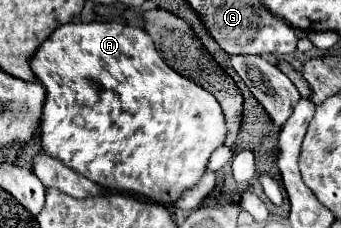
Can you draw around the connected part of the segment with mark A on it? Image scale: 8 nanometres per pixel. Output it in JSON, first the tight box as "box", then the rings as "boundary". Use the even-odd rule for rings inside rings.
{"box":[30,22,226,203],"boundary":[[[90,22],[90,23],[66,23],[62,27],[58,27],[36,51],[36,55],[30,61],[38,81],[44,85],[46,89],[46,103],[44,103],[44,111],[42,111],[42,125],[40,125],[40,141],[42,141],[42,151],[50,157],[60,159],[64,165],[68,165],[70,169],[82,173],[84,177],[92,179],[94,183],[98,183],[100,187],[108,189],[108,191],[118,191],[118,193],[136,193],[136,195],[144,195],[156,203],[174,203],[186,189],[194,187],[202,173],[206,171],[208,165],[208,157],[212,155],[212,151],[220,145],[224,145],[224,137],[226,137],[226,125],[224,125],[224,115],[220,109],[220,103],[214,99],[212,93],[208,93],[206,89],[198,87],[196,83],[188,81],[186,77],[178,75],[176,71],[172,71],[158,55],[150,35],[140,29],[140,27],[130,27],[130,25],[120,25],[118,22]]]}

